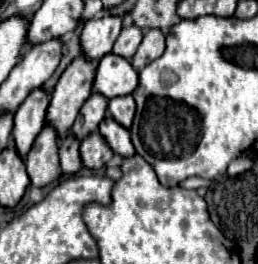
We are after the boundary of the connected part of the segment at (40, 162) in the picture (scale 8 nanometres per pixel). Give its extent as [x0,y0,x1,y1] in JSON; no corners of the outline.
[24,126,62,188]

